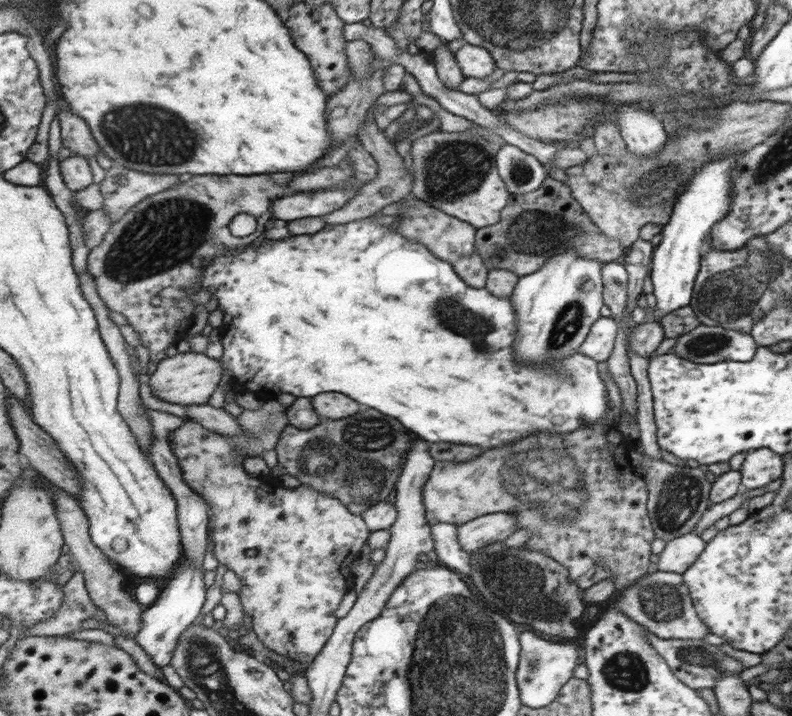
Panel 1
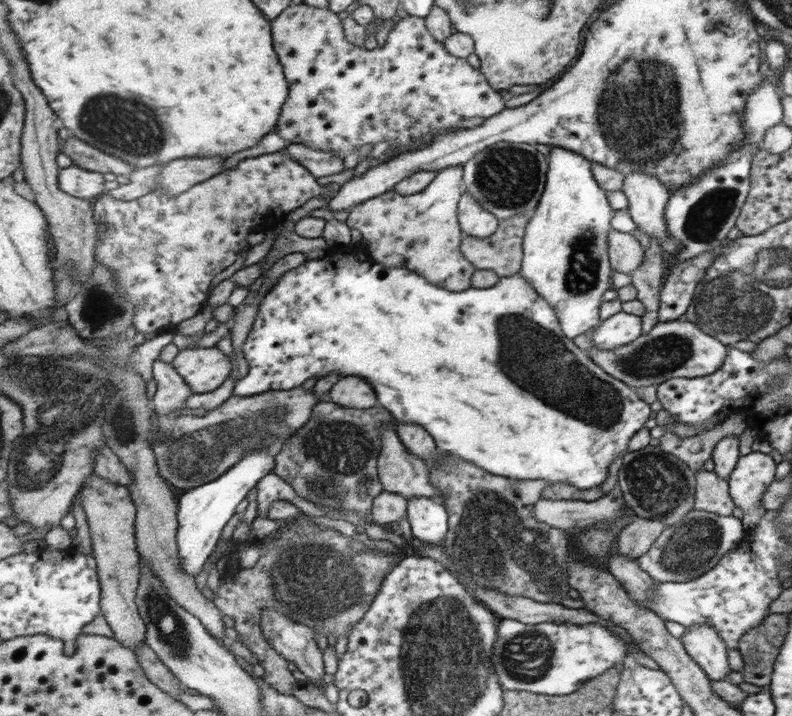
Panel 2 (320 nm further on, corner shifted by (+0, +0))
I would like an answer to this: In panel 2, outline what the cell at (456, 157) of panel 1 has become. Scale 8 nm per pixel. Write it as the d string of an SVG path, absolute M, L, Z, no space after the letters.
M462 190L458 207L459 225L463 235L475 236L477 238L487 238L493 235L493 230L497 226L496 215L485 210Z

